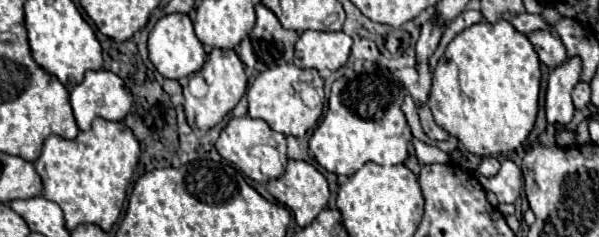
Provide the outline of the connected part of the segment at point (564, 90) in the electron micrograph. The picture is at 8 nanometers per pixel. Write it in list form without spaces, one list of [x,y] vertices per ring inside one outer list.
[[[573,56],[551,70],[545,104],[547,122],[559,122],[563,126],[571,122],[575,112],[575,106],[571,102],[571,90],[579,82],[579,72],[581,72],[579,56]]]

